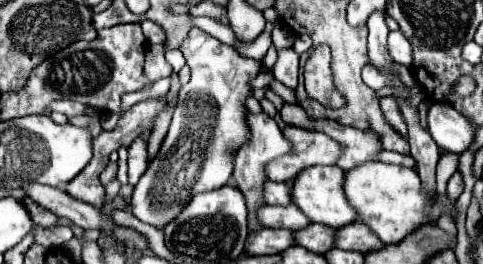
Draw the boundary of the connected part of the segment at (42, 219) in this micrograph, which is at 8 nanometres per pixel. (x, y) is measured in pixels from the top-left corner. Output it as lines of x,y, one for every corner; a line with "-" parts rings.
24,197
20,201
24,203
24,207
30,213
30,217
32,217
32,221
34,221
36,227
52,227
52,225
56,225
58,217
54,213
50,213
48,209
40,209
40,205
32,203
28,197

